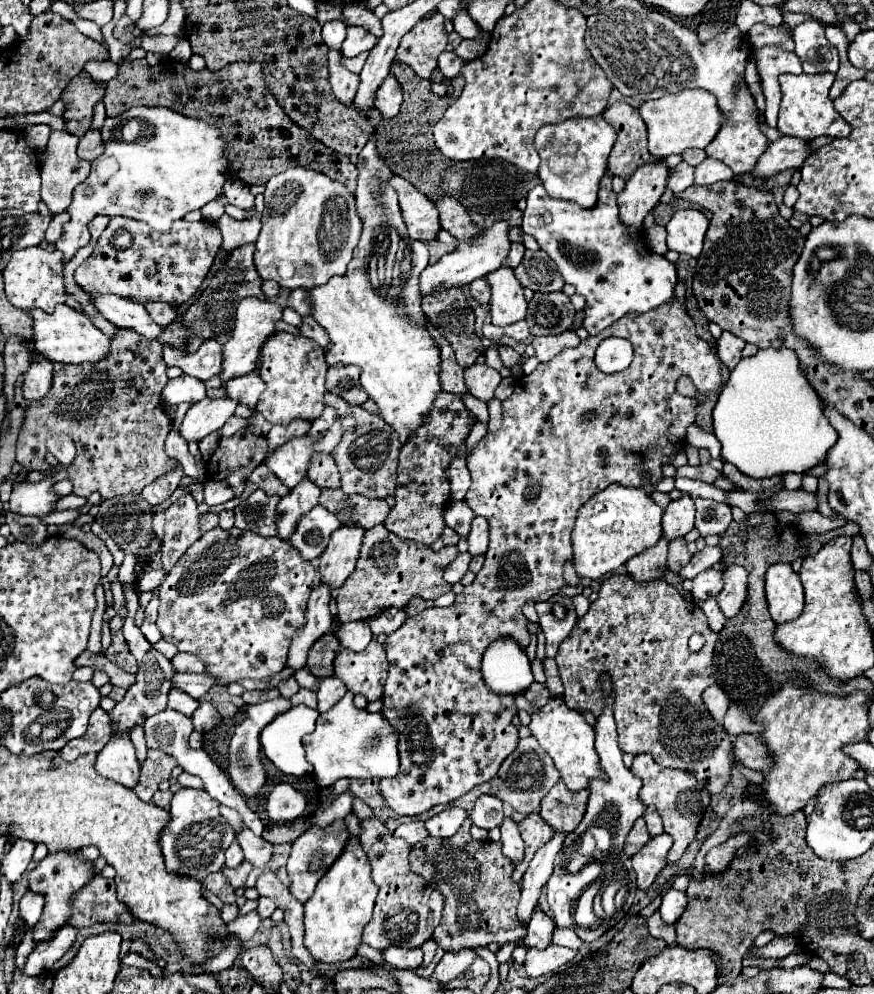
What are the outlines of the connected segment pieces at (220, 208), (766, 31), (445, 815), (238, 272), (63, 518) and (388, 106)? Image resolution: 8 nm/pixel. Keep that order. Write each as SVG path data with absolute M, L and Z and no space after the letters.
M211 201L209 205L205 205L205 207L201 209L201 213L203 213L203 217L205 217L207 221L217 221L217 219L225 213L225 205L223 205L221 201Z
M755 25L749 31L749 39L753 41L753 49L761 49L763 45L781 45L783 49L793 49L793 39L789 35L789 31L785 31L783 25L779 27L769 27L769 25Z
M447 807L445 811L437 813L429 821L425 821L425 827L427 827L431 837L453 837L459 831L459 827L463 825L465 819L467 819L465 809Z
M253 243L231 251L227 263L215 273L215 277L209 279L207 289L201 291L197 301L187 309L187 327L193 327L193 337L187 343L187 351L195 351L199 345L203 345L203 341L211 339L213 335L215 335L215 341L227 343L231 339L231 329L235 325L235 309L239 301L245 297L265 299L265 293L261 291L263 279L259 277L253 265L253 251L255 251Z
M67 509L67 511L53 511L47 519L43 519L43 523L47 523L47 525L69 525L69 523L73 523L77 517L81 515L81 511L79 509Z
M389 75L381 89L377 91L377 99L375 99L375 107L379 109L379 113L383 115L383 119L391 119L399 113L399 107L401 107L401 89L399 89L399 83L395 81L393 75Z

